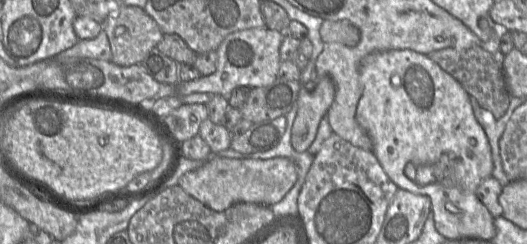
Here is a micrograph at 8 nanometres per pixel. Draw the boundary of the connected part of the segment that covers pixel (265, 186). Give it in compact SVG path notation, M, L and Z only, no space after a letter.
M212 155L200 168L185 173L178 185L208 208L221 212L237 203L273 206L285 197L296 180L296 166L286 157L252 159Z

